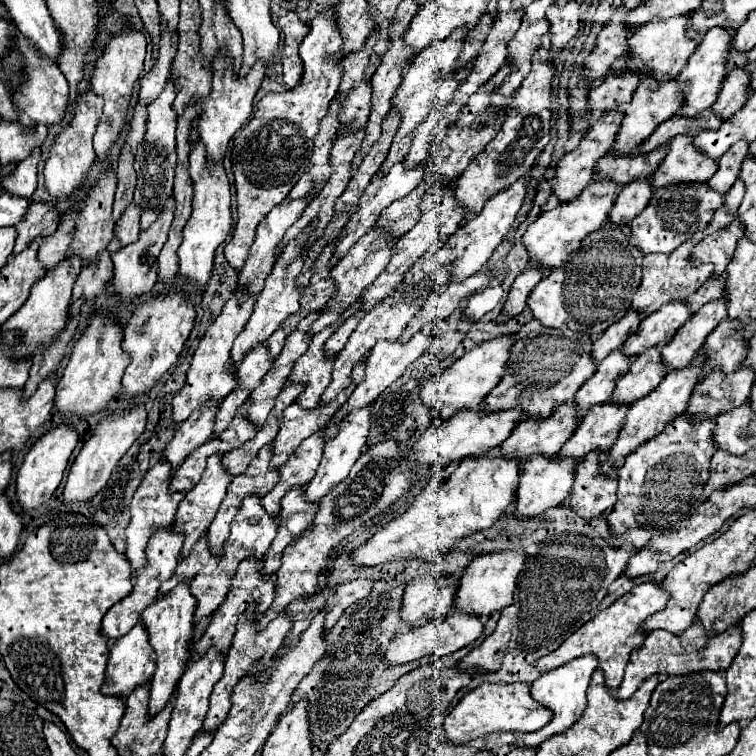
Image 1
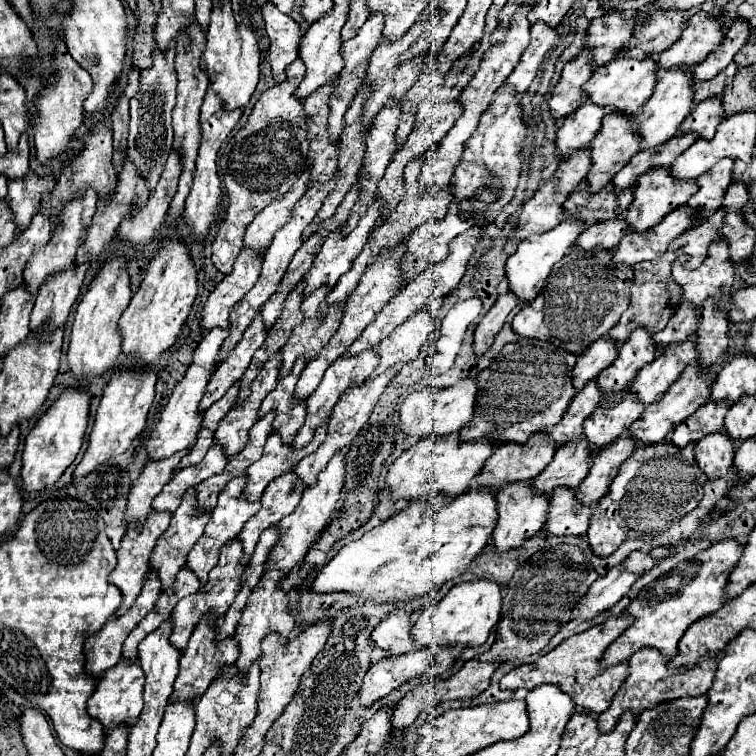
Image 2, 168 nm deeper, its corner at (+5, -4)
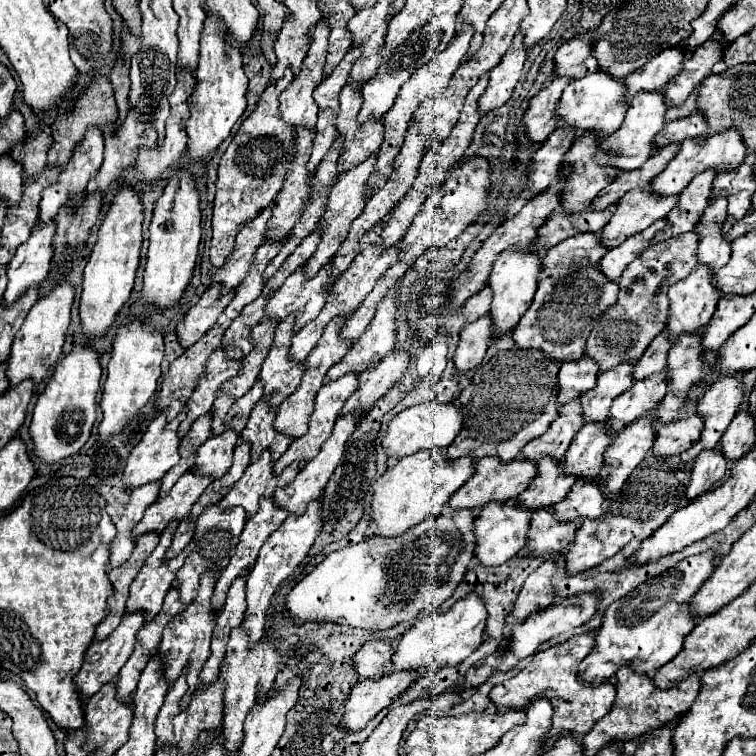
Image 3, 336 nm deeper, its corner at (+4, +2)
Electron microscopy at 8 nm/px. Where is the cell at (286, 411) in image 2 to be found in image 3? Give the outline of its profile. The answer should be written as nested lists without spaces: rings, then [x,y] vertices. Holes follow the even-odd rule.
[[[268,397],[260,399],[258,405],[252,409],[248,425],[242,431],[242,439],[250,441],[252,461],[258,459],[258,455],[266,447],[272,447],[274,461],[278,461],[284,455],[284,451],[290,447],[292,437],[276,431],[274,429],[274,419],[276,419],[276,407],[270,403]]]

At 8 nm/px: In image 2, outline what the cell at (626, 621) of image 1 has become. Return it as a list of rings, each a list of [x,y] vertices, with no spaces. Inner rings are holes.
[[[621,615],[617,619],[607,619],[603,625],[591,627],[579,635],[573,635],[569,639],[565,639],[559,647],[555,647],[553,651],[549,651],[547,655],[531,661],[531,663],[523,663],[519,667],[515,667],[513,671],[509,671],[503,679],[501,679],[501,689],[535,689],[537,685],[557,685],[559,689],[563,689],[563,693],[567,693],[569,697],[573,697],[575,709],[577,711],[587,711],[591,715],[599,715],[605,709],[609,709],[617,689],[621,687],[621,683],[627,677],[627,665],[615,665],[609,669],[597,669],[601,655],[605,653],[605,649],[613,643],[613,639],[617,639],[627,627],[629,627],[631,619],[627,615]]]

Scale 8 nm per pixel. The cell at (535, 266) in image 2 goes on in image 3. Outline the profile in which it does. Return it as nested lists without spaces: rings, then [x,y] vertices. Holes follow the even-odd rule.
[[[528,247],[526,251],[506,249],[498,255],[498,259],[492,267],[492,273],[488,277],[488,285],[494,293],[494,299],[492,299],[492,305],[490,305],[490,315],[494,319],[494,333],[492,333],[494,337],[498,337],[498,335],[506,333],[508,329],[516,327],[518,319],[530,309],[534,293],[538,289],[540,273],[544,269],[542,259],[544,259],[544,255],[534,247]]]

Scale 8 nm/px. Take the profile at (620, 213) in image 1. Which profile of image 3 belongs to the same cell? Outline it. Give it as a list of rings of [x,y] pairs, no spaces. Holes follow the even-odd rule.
[[[578,233],[548,249],[540,277],[566,277],[582,265],[598,263],[606,251],[608,247],[602,247],[598,233]]]

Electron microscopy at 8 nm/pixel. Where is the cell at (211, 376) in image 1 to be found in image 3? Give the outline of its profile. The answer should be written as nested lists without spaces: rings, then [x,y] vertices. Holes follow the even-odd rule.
[[[186,409],[174,419],[174,421],[166,421],[166,413],[158,413],[158,417],[148,425],[142,441],[132,449],[130,457],[128,457],[128,463],[126,463],[126,469],[124,469],[124,483],[132,489],[132,487],[138,487],[138,485],[144,485],[144,483],[152,483],[152,481],[158,481],[164,477],[164,473],[174,467],[178,461],[180,461],[180,453],[178,453],[178,447],[180,447],[180,437],[178,437],[178,425],[184,421],[186,417]]]

